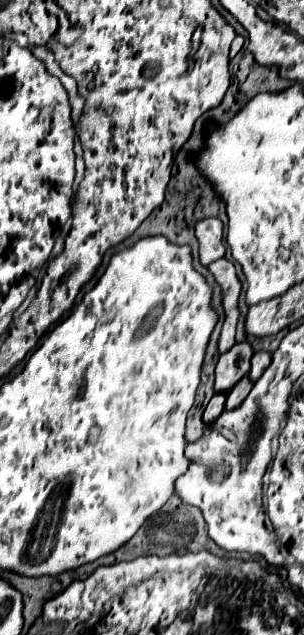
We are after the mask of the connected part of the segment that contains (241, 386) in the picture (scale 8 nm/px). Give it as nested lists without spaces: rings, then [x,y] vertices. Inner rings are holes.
[[[249,376],[241,378],[241,382],[239,382],[239,384],[235,384],[235,386],[227,392],[225,410],[233,410],[233,408],[237,408],[237,406],[245,400],[245,396],[249,394],[249,390],[251,390],[251,388],[253,388],[253,382],[249,380]]]

